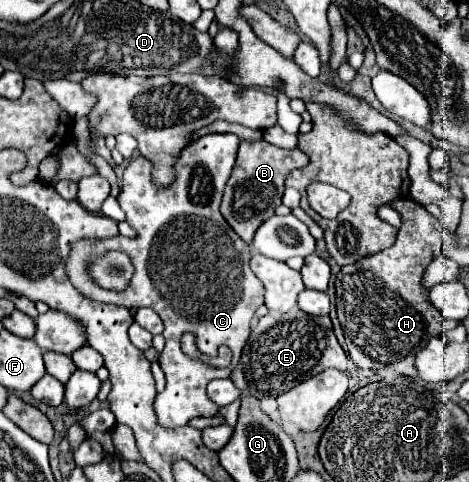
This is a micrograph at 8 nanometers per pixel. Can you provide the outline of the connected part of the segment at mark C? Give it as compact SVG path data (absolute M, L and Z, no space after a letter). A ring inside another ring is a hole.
M211 133L211 135L195 139L189 147L183 149L181 157L177 159L177 165L175 165L177 181L169 189L159 189L153 185L153 181L151 181L153 165L147 157L143 157L143 155L133 157L121 179L119 205L127 213L127 223L135 229L135 237L117 235L117 237L109 237L109 239L99 239L95 255L99 257L109 249L125 251L135 265L135 275L123 293L105 291L105 289L99 289L97 285L91 285L91 279L87 277L87 273L85 273L85 277L81 277L79 283L75 283L77 291L81 295L85 295L87 299L113 297L115 305L149 307L161 317L161 321L165 325L165 331L163 331L165 349L159 355L159 365L167 377L167 387L155 399L155 413L163 427L181 427L181 425L187 425L193 417L219 415L219 405L215 405L207 397L207 383L213 379L231 375L231 371L239 363L241 349L245 347L245 343L249 339L251 319L253 319L255 311L259 309L259 305L263 305L263 283L253 275L253 271L249 267L251 247L245 245L245 241L227 225L227 221L223 219L223 215L219 211L225 183L235 165L237 149L239 149L239 137L231 135L231 133L227 133L227 135ZM185 331L189 331L197 337L199 349L203 355L213 357L221 345L227 345L233 351L231 365L217 369L217 367L203 363L201 359L189 359L181 351L181 335Z

